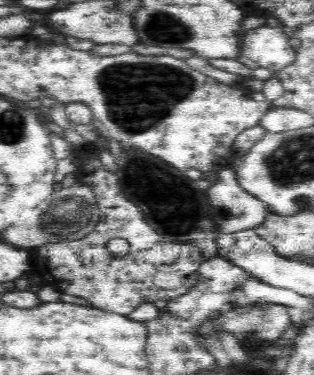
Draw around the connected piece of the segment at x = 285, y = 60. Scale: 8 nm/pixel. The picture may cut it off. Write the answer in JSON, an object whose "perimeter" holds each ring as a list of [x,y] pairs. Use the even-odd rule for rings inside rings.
{"perimeter":[[[266,25],[248,31],[241,50],[246,58],[273,72],[292,64],[297,57],[290,46],[289,31]]]}

